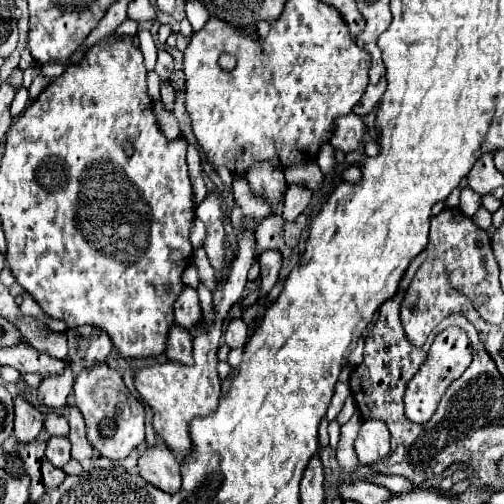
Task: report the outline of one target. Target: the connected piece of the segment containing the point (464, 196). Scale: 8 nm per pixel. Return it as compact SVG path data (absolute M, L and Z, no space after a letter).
M463 189L461 191L461 203L459 203L459 209L467 215L467 217L473 217L475 211L481 207L481 195L473 193L471 189Z

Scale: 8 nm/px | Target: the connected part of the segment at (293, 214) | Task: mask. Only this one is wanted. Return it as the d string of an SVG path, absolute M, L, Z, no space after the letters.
M289 185L287 193L285 193L285 209L283 209L283 217L287 221L297 219L305 207L311 201L311 191L305 185Z

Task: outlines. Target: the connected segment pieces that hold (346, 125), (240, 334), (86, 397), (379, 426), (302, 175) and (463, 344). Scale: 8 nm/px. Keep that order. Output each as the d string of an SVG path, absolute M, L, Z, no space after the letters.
M349 113L349 115L341 115L341 119L337 119L337 123L333 123L333 139L331 145L335 149L341 151L355 151L363 139L365 139L365 123L359 115Z
M241 317L237 319L231 319L225 327L225 343L231 347L231 349L237 349L237 347L243 347L247 341L247 325Z
M105 363L81 369L75 379L73 395L75 405L85 417L87 439L99 455L109 459L125 459L145 441L145 409L141 401L133 393L129 393L117 369Z
M367 419L361 425L355 441L355 451L361 465L375 463L389 453L389 429L381 419Z
M297 163L293 167L285 169L285 181L287 183L307 183L311 191L319 191L321 183L323 183L323 173L319 169L319 165L313 163Z
M447 327L445 331L441 331L437 335L435 343L431 345L427 363L419 369L419 373L415 375L415 379L409 383L409 387L405 391L407 417L418 424L427 423L432 417L433 411L437 409L437 401L445 393L445 373L451 373L451 377L459 379L465 373L465 369L471 365L471 361L473 361L473 347L471 347L467 333L461 327Z

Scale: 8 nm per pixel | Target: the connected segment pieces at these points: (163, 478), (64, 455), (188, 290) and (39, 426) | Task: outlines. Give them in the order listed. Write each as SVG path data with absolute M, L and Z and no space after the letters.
M163 441L147 447L139 455L139 475L167 493L177 493L181 487L181 473L179 473L179 459L165 447Z
M49 437L47 441L47 459L55 467L63 467L71 459L71 443L67 437Z
M185 287L185 291L181 291L181 295L177 297L177 303L173 303L173 315L177 325L185 329L195 327L197 319L201 317L201 305L199 305L197 291L193 287Z
M15 397L15 439L19 443L29 443L37 439L43 431L43 415L23 397Z

